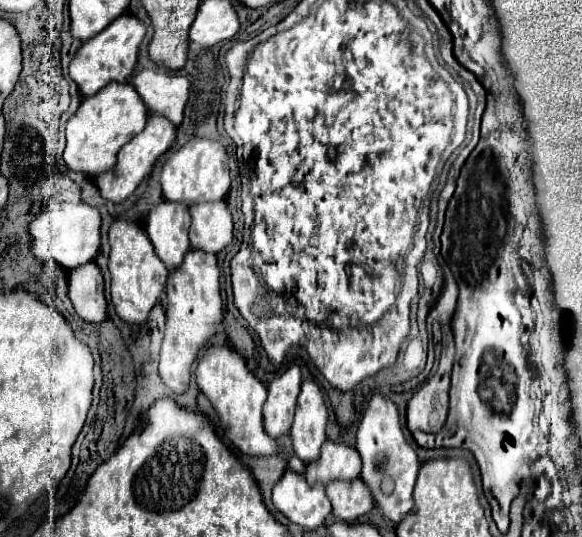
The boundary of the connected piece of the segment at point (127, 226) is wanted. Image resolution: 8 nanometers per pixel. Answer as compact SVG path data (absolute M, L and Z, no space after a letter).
M127 220L113 222L109 226L109 244L111 244L111 256L109 256L111 300L115 304L115 310L119 318L125 320L127 324L145 322L149 310L157 304L163 292L169 270L155 254L145 230L135 222L127 222Z

